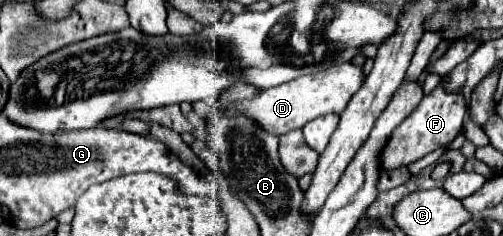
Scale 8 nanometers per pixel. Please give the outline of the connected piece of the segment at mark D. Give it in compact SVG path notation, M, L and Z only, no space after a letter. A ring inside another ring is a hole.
M339 63L325 71L303 75L289 83L265 89L259 95L255 95L253 101L249 103L237 103L237 105L227 107L227 115L249 113L249 117L257 119L257 123L261 123L261 127L265 127L267 131L273 131L275 135L283 135L291 129L303 127L307 121L319 115L327 115L327 113L339 115L347 107L351 97L363 87L363 83L365 83L363 67L357 67L353 63Z

